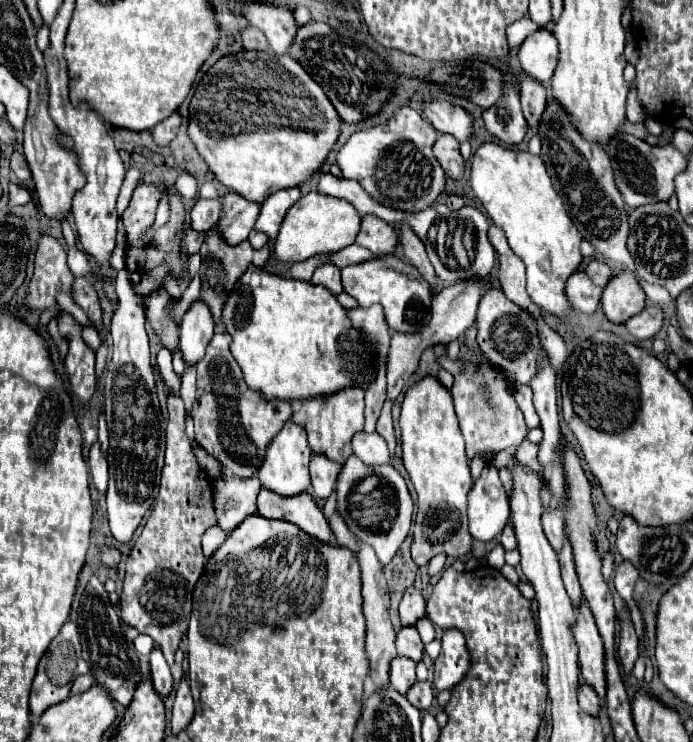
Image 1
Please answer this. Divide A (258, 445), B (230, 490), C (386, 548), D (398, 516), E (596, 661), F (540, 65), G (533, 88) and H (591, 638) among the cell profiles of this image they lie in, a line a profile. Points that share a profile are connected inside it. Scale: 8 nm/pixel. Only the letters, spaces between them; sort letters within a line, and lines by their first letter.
A
B
C D
E H
F
G

